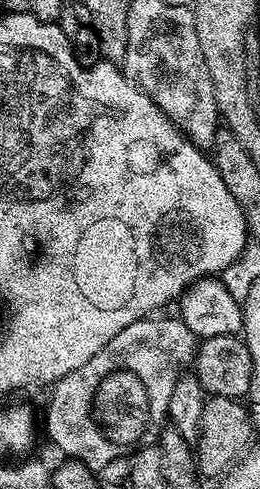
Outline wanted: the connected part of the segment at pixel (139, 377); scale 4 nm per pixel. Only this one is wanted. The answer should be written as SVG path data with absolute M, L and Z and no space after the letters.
M147 316L140 321L129 324L129 328L121 328L121 332L117 332L117 336L113 336L113 340L109 340L109 344L105 344L101 348L101 352L97 352L97 356L93 356L88 362L81 364L81 368L69 372L62 380L54 383L52 390L55 391L52 392L51 403L47 406L47 434L55 441L57 449L64 450L67 453L64 455L68 459L83 462L89 469L102 472L113 460L117 460L122 454L128 453L132 448L138 447L144 439L151 440L162 434L168 425L167 410L170 404L170 397L173 394L174 386L184 377L183 369L186 366L188 369L192 365L197 349L197 339L194 334L189 332L189 328L183 323L182 318L178 316L172 316L172 318L155 317Z

